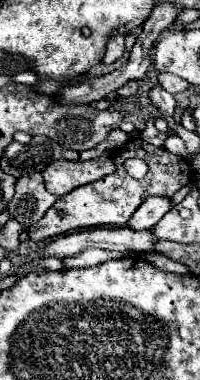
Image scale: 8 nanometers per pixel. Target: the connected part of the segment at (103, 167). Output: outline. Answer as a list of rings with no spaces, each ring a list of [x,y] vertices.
[[[99,156],[95,160],[55,160],[43,170],[45,188],[55,196],[65,196],[71,190],[95,182],[109,172],[115,172],[115,162],[111,156]]]

